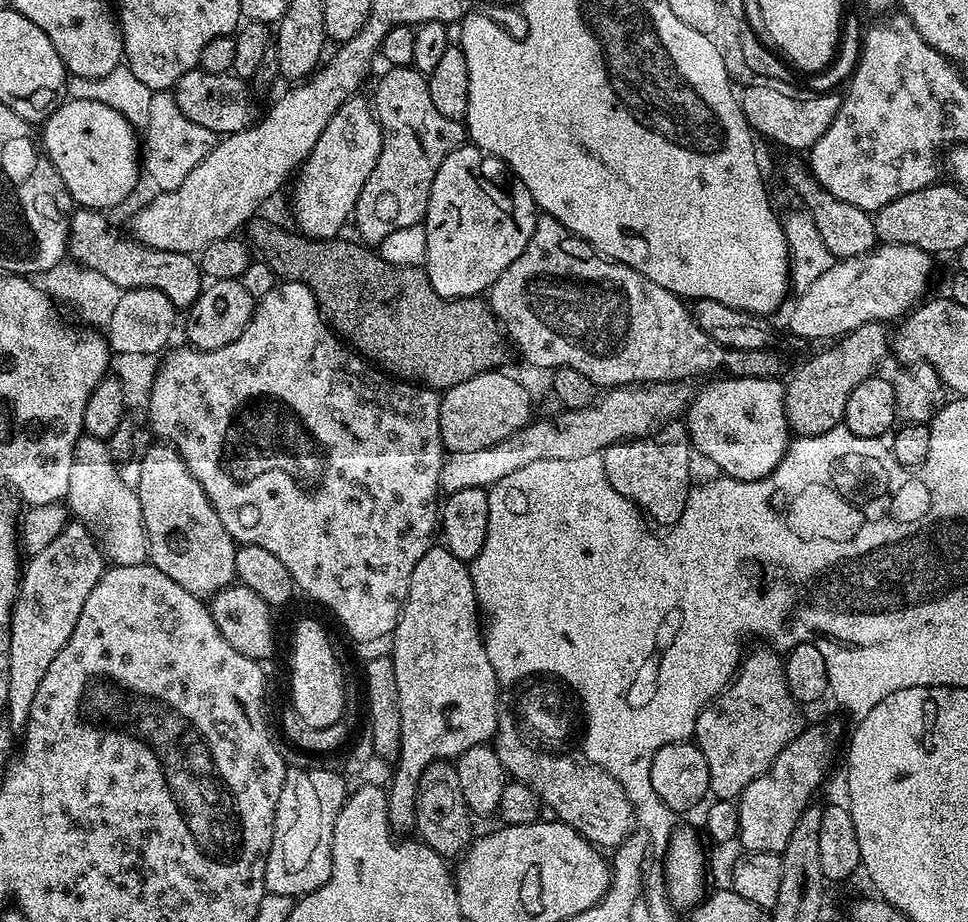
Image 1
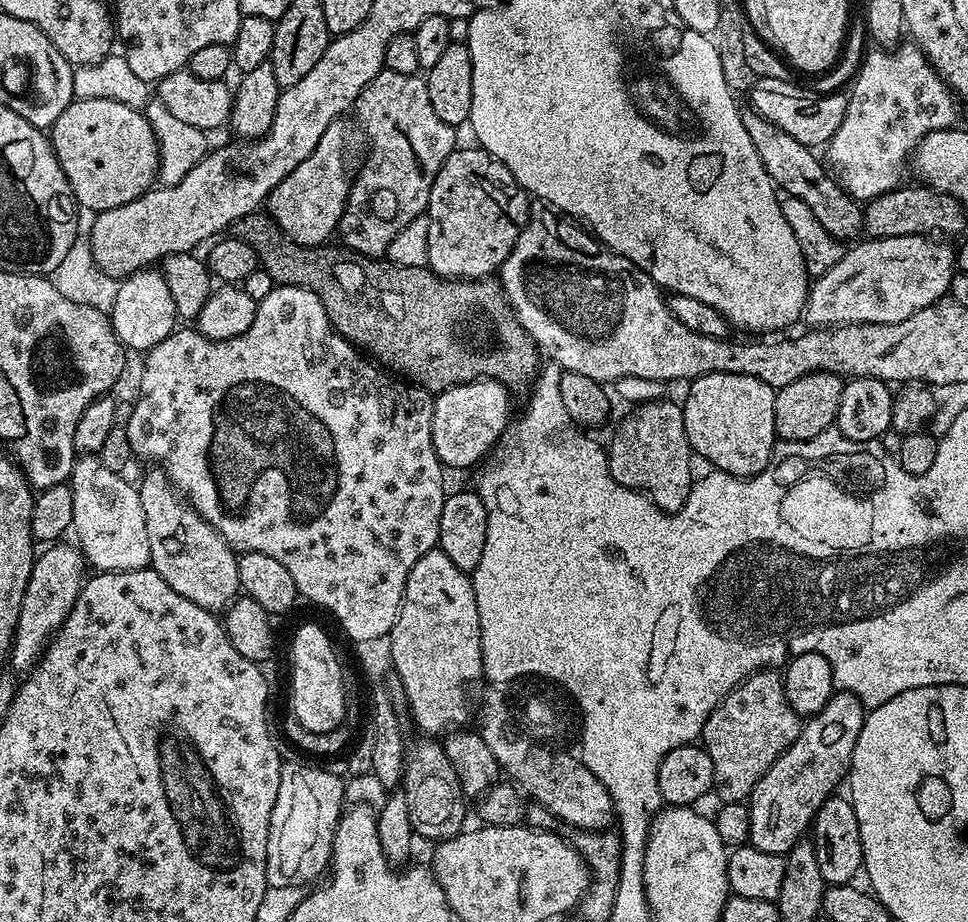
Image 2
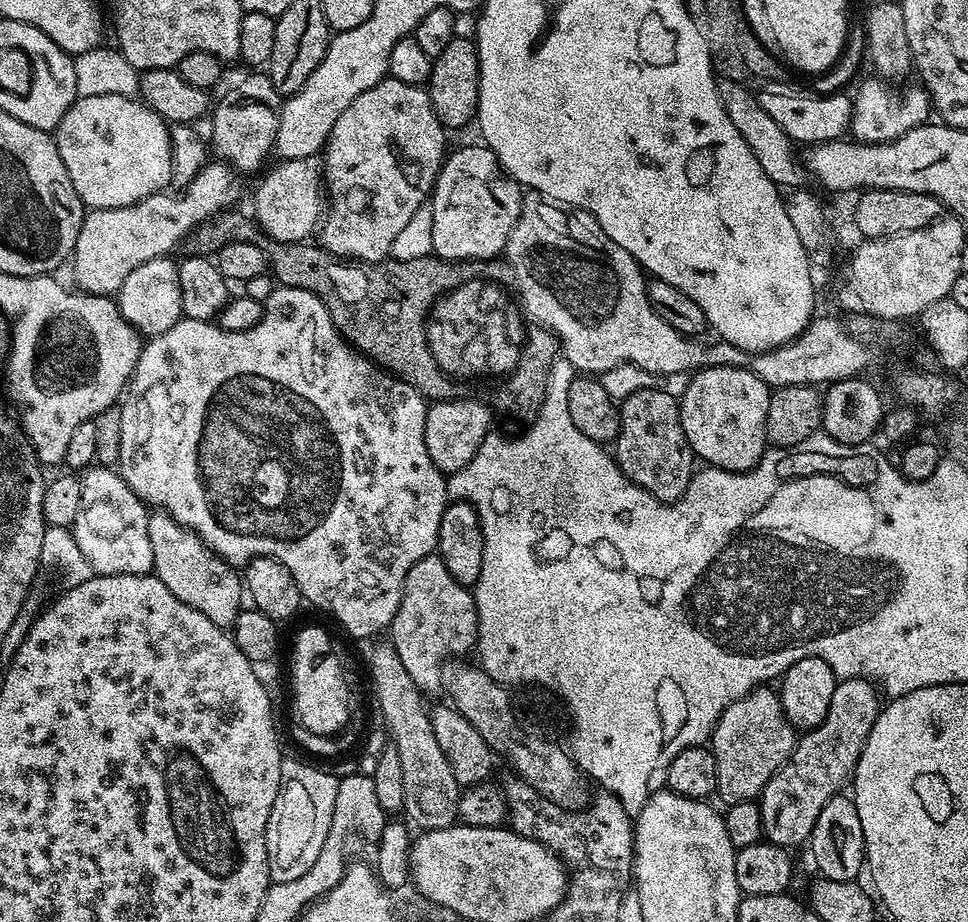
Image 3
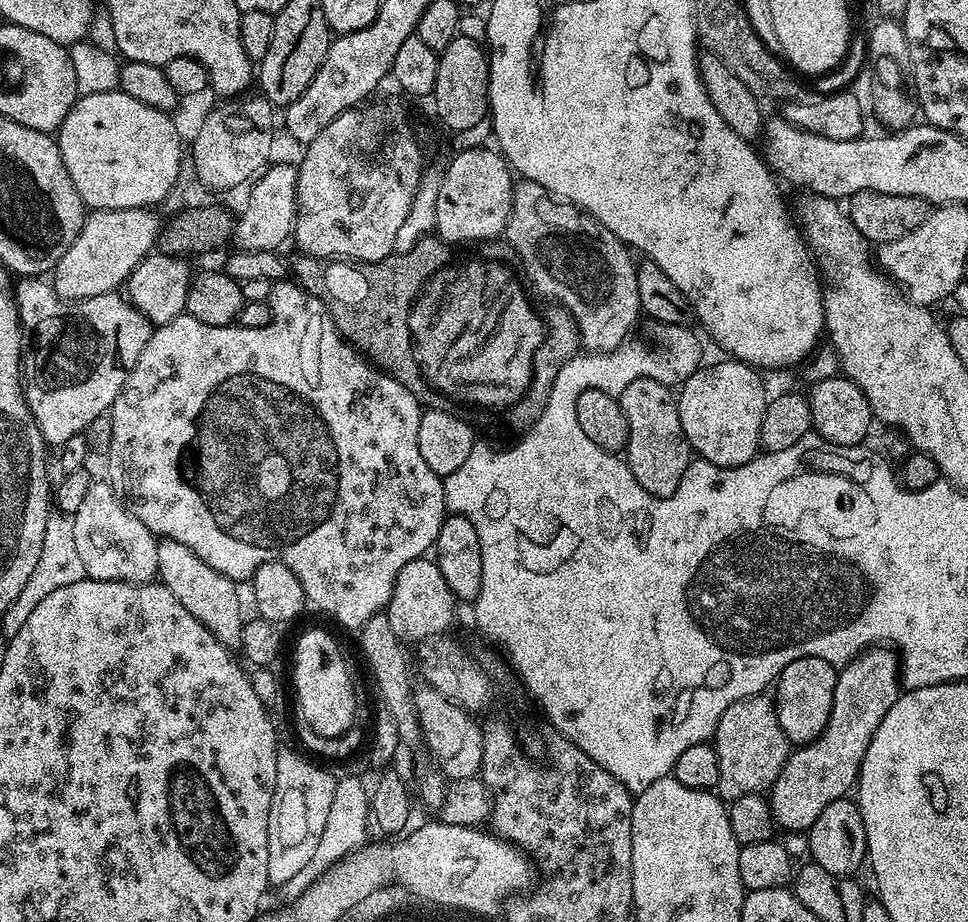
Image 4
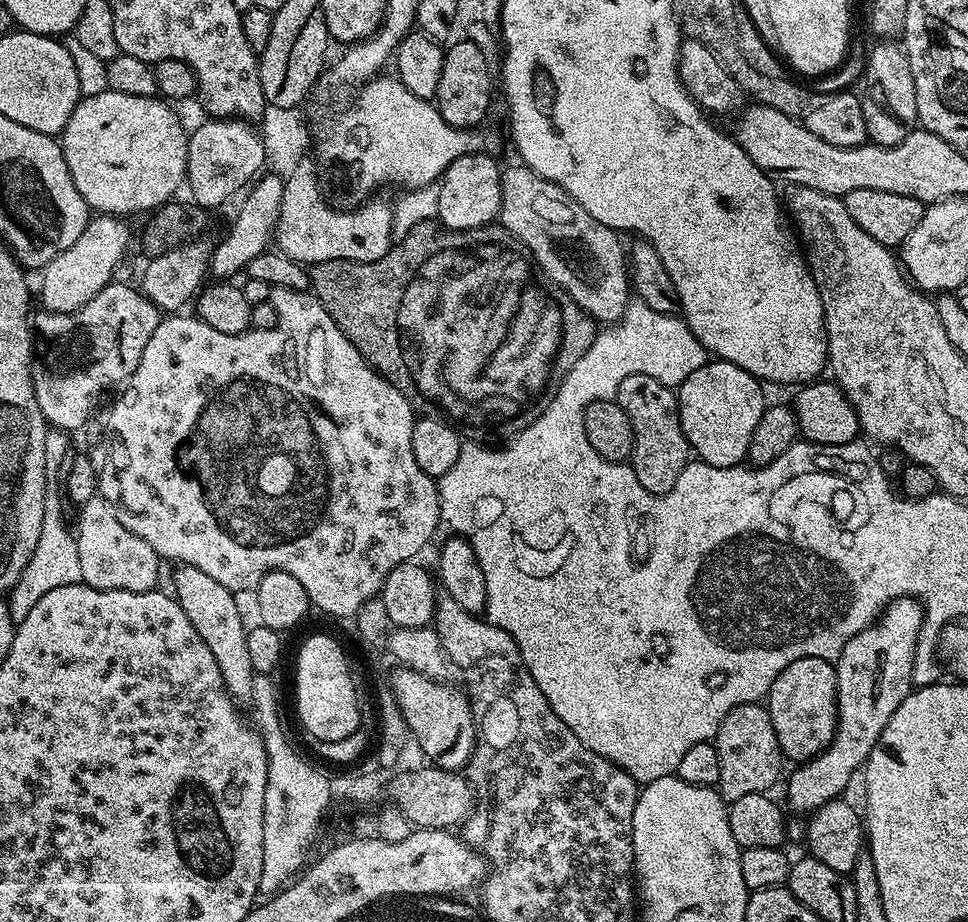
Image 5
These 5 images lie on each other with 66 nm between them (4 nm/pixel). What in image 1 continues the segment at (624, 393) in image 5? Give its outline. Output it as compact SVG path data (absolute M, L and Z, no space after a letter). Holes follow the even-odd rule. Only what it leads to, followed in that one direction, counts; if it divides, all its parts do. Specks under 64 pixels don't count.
M679 419L669 420L649 435L610 445L602 455L610 486L614 486L618 494L636 503L653 525L671 526L678 522L678 518L682 518L688 501L688 490L693 483L694 449L688 438L687 423Z

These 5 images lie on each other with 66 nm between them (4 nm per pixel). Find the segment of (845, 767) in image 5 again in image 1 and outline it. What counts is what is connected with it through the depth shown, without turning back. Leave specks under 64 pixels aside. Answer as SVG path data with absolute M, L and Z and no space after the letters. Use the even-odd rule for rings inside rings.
M832 720L829 724L812 724L809 723L804 731L798 734L798 738L794 738L794 742L790 742L790 746L786 750L782 750L782 754L778 754L778 758L774 758L774 762L770 766L770 770L766 770L766 774L762 774L754 782L750 782L750 786L746 786L746 790L738 798L740 806L740 835L738 844L744 847L745 853L750 852L775 852L780 854L790 839L790 834L794 831L794 826L802 817L803 811L813 803L812 795L820 788L820 783L824 780L824 775L828 772L828 767L832 764L832 759L836 756L836 747L842 744L842 736L840 740L840 724L836 720Z

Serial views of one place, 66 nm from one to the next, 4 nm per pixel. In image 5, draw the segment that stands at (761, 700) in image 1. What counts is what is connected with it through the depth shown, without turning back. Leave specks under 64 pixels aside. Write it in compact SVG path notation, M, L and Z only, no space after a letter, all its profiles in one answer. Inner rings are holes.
M763 703L739 704L726 718L722 718L722 726L718 726L718 734L715 738L715 746L718 750L718 782L716 788L725 802L731 802L742 798L745 794L767 793L768 788L776 784L780 776L780 760L782 753L778 746L778 734L774 734L774 722L770 722L770 714Z

